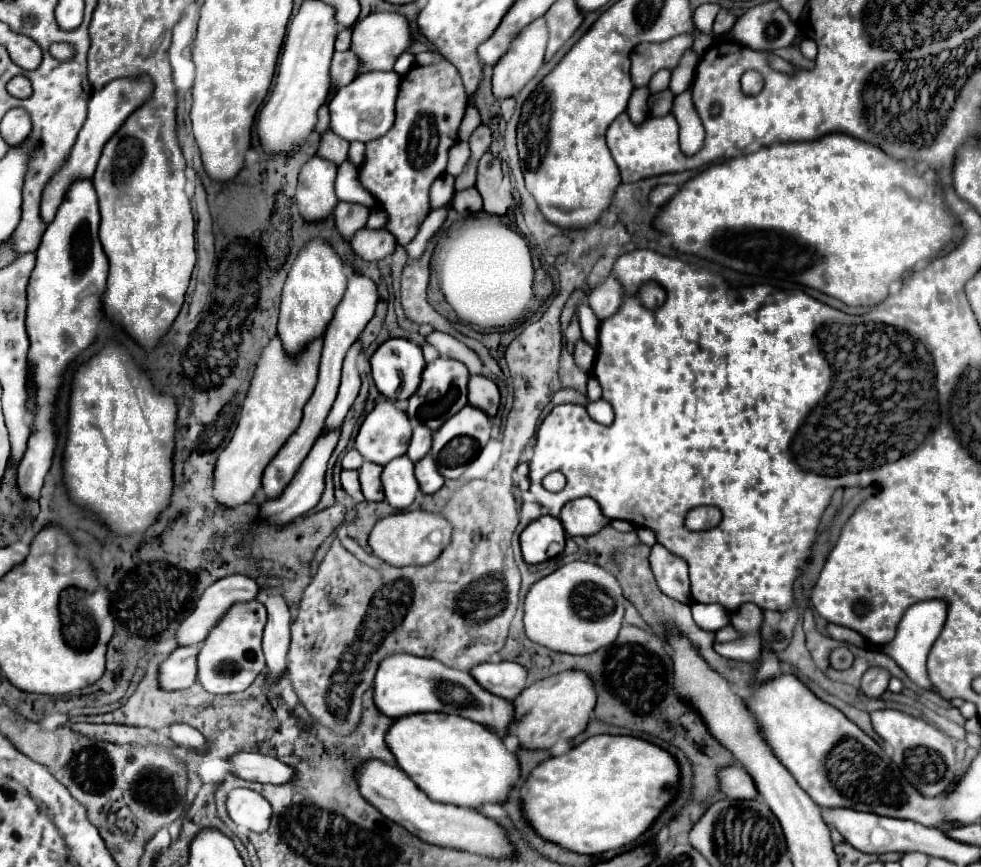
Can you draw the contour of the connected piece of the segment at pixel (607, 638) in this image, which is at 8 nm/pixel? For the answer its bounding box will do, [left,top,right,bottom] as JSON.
[524,562,624,656]

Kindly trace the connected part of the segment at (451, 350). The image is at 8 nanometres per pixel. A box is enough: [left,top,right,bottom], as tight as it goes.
[426,332,482,374]

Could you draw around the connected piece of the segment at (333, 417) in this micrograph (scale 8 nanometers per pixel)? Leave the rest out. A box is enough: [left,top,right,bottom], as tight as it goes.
[322,342,360,434]

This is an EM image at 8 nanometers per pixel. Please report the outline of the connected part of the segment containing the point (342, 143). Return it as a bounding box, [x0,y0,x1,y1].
[318,130,348,166]

